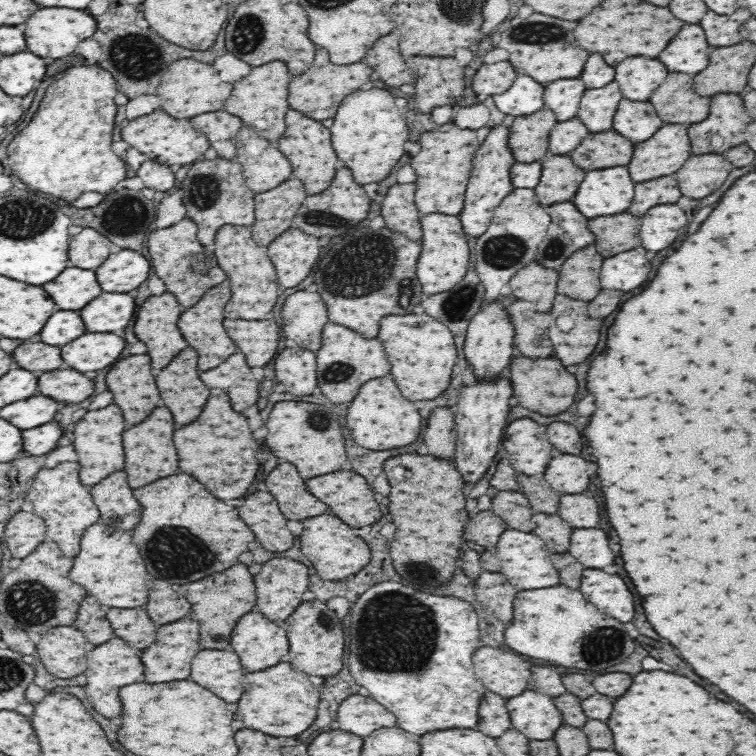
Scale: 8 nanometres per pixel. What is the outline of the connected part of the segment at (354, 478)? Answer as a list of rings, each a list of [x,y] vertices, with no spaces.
[[[354,470],[352,472],[332,472],[328,476],[316,476],[316,478],[310,478],[306,484],[308,484],[308,490],[318,500],[328,504],[330,510],[355,531],[362,528],[362,526],[378,522],[380,516],[382,516],[380,506],[374,498],[374,492],[368,488],[368,482],[360,474],[356,474]]]

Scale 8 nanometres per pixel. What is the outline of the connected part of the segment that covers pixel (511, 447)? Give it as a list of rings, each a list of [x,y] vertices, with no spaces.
[[[520,418],[514,420],[512,424],[507,425],[506,432],[503,432],[502,447],[509,452],[509,462],[513,468],[521,474],[534,476],[542,474],[548,468],[548,462],[554,458],[554,446],[544,438],[544,426],[536,424],[534,420],[528,418]]]

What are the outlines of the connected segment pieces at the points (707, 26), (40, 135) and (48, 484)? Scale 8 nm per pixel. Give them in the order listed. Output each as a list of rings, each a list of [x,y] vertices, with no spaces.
[[[738,8],[738,12],[734,12],[732,16],[718,16],[716,12],[710,10],[700,24],[712,46],[732,46],[742,42],[740,26],[753,17],[746,8]]]
[[[98,65],[68,68],[62,78],[48,88],[46,100],[40,104],[32,122],[8,144],[8,161],[14,174],[24,184],[34,188],[34,191],[40,190],[72,202],[72,198],[78,198],[82,192],[110,192],[116,188],[116,184],[126,180],[124,162],[118,154],[112,152],[112,130],[116,116],[114,96],[118,94],[118,86],[110,72],[96,66]]]
[[[62,462],[56,468],[42,467],[35,474],[30,491],[22,493],[24,499],[34,505],[33,512],[44,519],[47,540],[54,541],[66,556],[72,558],[80,552],[80,538],[84,530],[100,519],[90,487],[80,482],[78,470],[78,462]]]

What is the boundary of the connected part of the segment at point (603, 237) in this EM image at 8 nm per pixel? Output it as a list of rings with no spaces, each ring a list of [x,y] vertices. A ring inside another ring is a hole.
[[[624,212],[616,216],[604,216],[588,220],[590,232],[596,236],[596,248],[604,258],[612,256],[616,248],[624,252],[622,248],[638,248],[640,246],[640,218]],[[606,248],[614,248],[612,252],[606,252]]]

